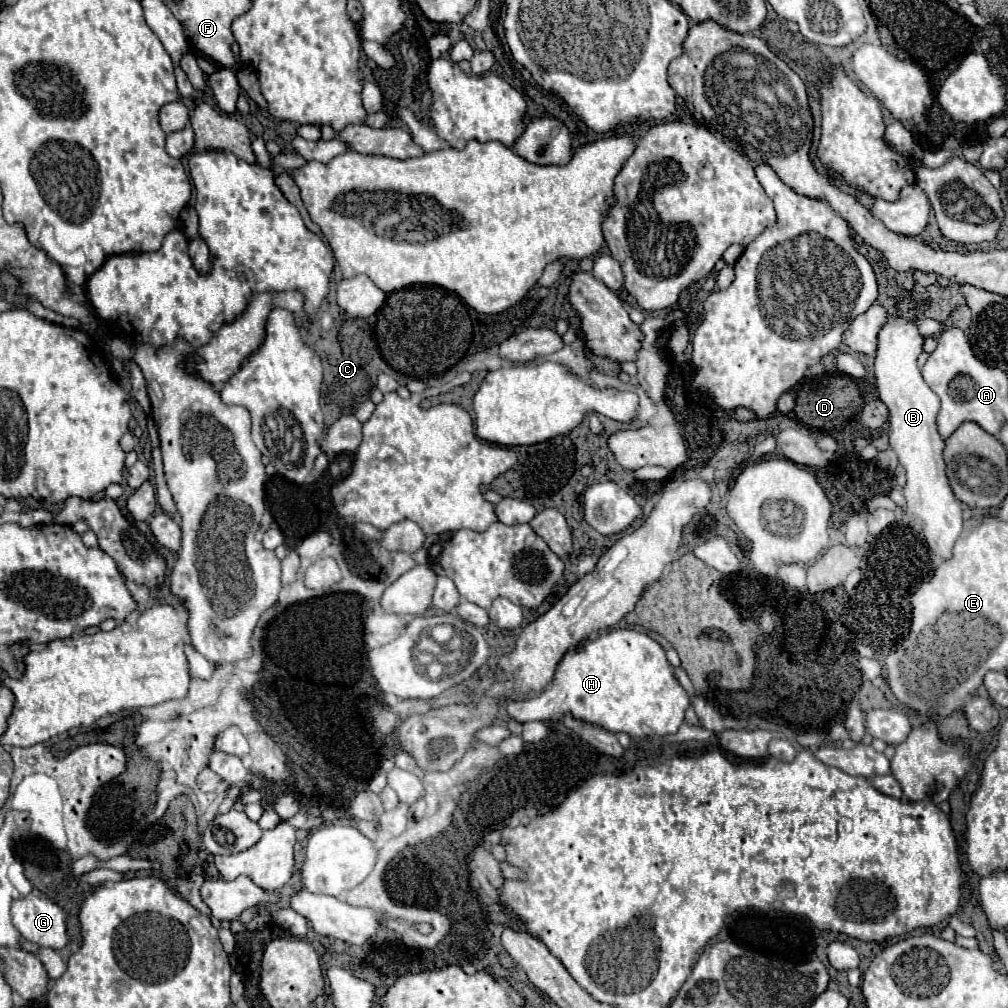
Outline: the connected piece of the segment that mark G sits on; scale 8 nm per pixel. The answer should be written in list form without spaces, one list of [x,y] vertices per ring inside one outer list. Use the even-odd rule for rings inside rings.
[[[30,893],[12,903],[12,923],[18,933],[40,947],[60,951],[68,943],[66,913],[44,895]]]

